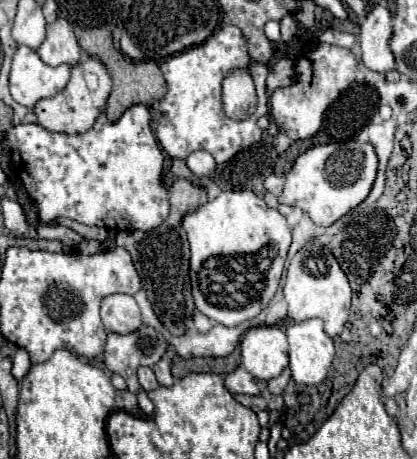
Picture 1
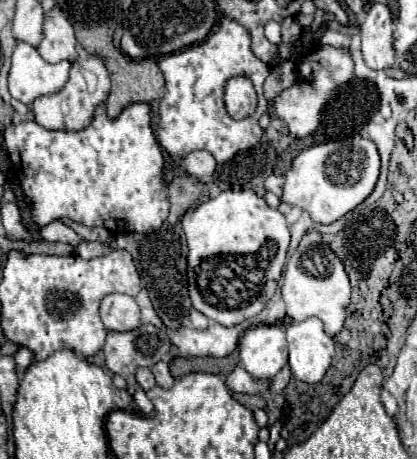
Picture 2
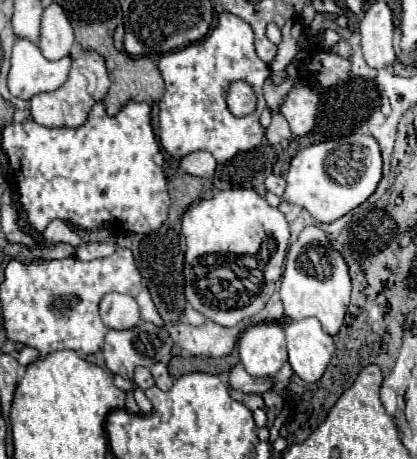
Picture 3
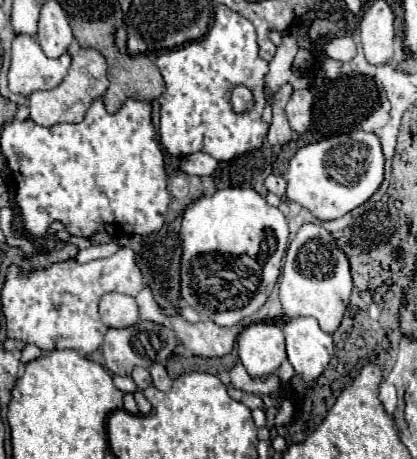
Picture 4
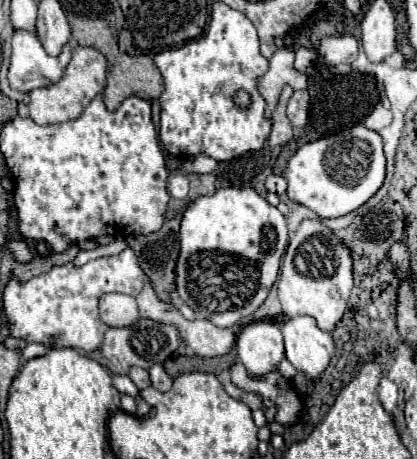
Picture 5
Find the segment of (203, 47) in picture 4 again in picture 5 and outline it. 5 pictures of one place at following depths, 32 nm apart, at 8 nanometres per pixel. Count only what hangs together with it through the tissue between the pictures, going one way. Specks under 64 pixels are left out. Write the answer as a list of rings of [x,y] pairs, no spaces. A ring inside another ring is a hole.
[[[214,2],[212,4],[212,18],[208,28],[200,38],[194,38],[190,42],[184,42],[182,46],[168,48],[160,54],[154,56],[154,64],[158,66],[166,90],[158,98],[162,106],[162,116],[160,116],[160,142],[164,148],[174,154],[174,156],[196,156],[196,154],[206,154],[212,156],[214,160],[232,160],[236,156],[242,156],[244,152],[250,150],[260,150],[262,144],[266,142],[270,134],[272,122],[264,118],[264,98],[258,94],[256,82],[260,76],[268,72],[268,60],[260,56],[258,48],[258,36],[254,24],[238,10],[228,8],[226,4]],[[244,88],[252,96],[250,108],[236,108],[234,104],[234,94],[236,90]]]

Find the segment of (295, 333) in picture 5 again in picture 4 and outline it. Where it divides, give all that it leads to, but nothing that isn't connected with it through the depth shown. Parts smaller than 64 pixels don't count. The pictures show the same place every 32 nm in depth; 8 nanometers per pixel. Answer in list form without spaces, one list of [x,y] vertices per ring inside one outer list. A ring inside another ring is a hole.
[[[294,318],[284,324],[286,352],[302,380],[316,380],[334,354],[332,336],[322,332],[316,318]]]

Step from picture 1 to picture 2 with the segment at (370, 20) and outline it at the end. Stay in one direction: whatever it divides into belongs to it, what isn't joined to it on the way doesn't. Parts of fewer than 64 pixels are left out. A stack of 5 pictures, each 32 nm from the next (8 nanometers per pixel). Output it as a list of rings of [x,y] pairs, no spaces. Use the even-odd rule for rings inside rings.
[[[374,4],[368,10],[364,22],[360,24],[362,56],[368,68],[386,70],[394,66],[392,32],[394,32],[394,22],[388,6]]]

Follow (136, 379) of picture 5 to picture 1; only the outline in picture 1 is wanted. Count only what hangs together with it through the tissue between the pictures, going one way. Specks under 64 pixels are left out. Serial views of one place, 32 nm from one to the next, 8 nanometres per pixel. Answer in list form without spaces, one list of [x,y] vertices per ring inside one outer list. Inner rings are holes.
[[[140,366],[140,368],[138,368],[138,380],[140,380],[140,386],[142,386],[146,392],[156,390],[156,388],[160,386],[158,380],[156,380],[156,376],[154,376],[154,372],[152,372],[152,368],[148,368],[148,366]]]

